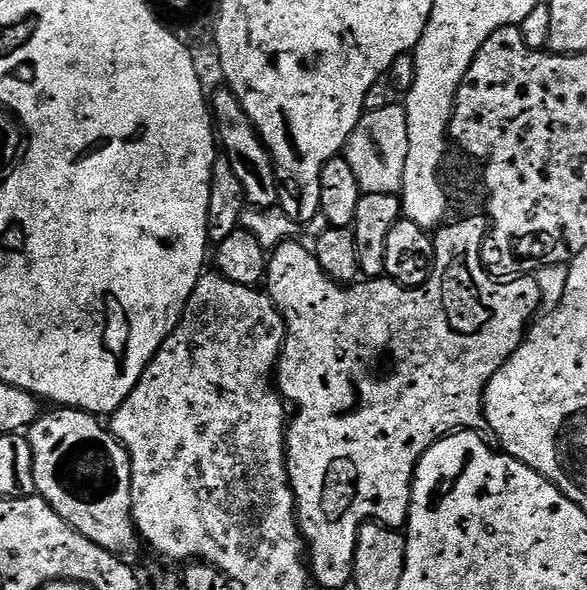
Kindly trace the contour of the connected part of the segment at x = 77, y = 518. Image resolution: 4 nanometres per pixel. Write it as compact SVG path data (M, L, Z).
M61 406L48 410L26 431L34 457L36 494L86 541L94 541L115 555L132 557L128 555L142 547L142 540L132 519L132 462L128 451L89 411Z

